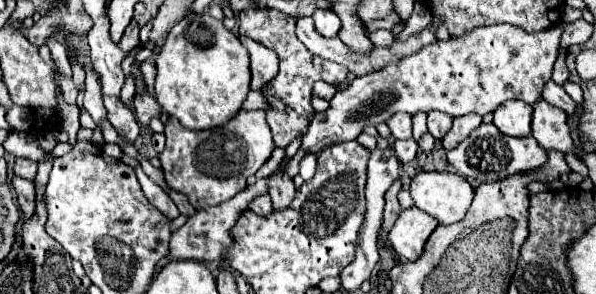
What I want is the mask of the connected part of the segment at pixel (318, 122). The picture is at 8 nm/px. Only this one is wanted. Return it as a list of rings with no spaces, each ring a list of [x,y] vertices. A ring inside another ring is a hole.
[[[558,21],[550,29],[536,31],[536,33],[526,33],[524,29],[518,29],[514,25],[492,25],[492,27],[482,27],[466,33],[466,37],[452,37],[450,41],[438,41],[434,45],[422,47],[422,51],[398,61],[390,63],[384,69],[378,69],[374,73],[368,73],[364,77],[354,79],[346,89],[338,91],[332,101],[330,109],[326,113],[316,113],[310,121],[310,127],[306,135],[302,137],[302,145],[294,157],[284,165],[284,175],[286,177],[296,177],[300,171],[300,161],[306,153],[318,155],[322,149],[342,143],[342,141],[352,141],[356,139],[364,127],[368,125],[378,125],[382,121],[388,121],[392,113],[410,113],[414,115],[416,111],[444,111],[452,117],[468,115],[468,113],[478,113],[478,115],[488,115],[492,113],[498,105],[502,105],[508,99],[520,99],[528,105],[534,105],[538,99],[542,99],[542,89],[546,81],[552,77],[552,65],[556,61],[556,53],[560,47],[560,37],[564,33],[566,23]]]

